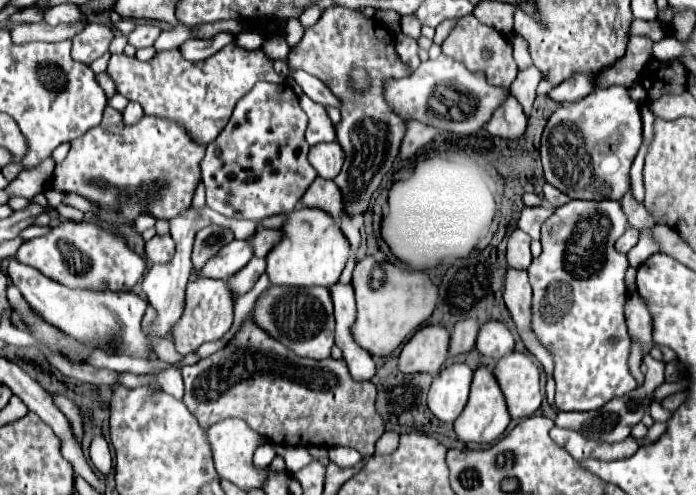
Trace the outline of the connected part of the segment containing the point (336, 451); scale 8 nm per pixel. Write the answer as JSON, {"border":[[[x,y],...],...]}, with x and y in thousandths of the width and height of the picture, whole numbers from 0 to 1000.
{"border":[[[480,901],[471,909],[474,913],[474,929],[480,937],[486,937],[489,945],[509,945],[520,921],[509,909],[509,905],[489,905],[489,901]]]}

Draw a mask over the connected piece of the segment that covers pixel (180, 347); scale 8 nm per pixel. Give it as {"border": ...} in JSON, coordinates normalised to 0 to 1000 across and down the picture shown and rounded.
{"border":[[[282,562],[270,570],[267,582],[267,622],[261,642],[247,663],[247,687],[259,715],[279,711],[287,695],[316,687],[333,659],[336,646],[336,590],[328,578],[328,566],[307,562]]]}

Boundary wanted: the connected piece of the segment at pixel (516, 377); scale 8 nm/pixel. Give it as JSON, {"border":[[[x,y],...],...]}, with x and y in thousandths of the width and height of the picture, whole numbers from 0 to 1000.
{"border":[[[736,711],[716,727],[710,760],[721,780],[733,840],[739,848],[759,844],[776,824],[776,747],[764,723],[750,711]]]}

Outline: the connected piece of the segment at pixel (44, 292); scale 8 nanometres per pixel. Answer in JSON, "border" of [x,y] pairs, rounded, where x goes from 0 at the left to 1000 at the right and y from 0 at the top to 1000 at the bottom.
{"border":[[[23,521],[11,533],[11,558],[20,578],[32,590],[37,610],[75,659],[103,675],[112,687],[132,687],[138,683],[141,699],[147,699],[155,683],[175,687],[175,715],[213,723],[218,703],[213,699],[210,683],[204,679],[201,651],[210,634],[213,610],[193,590],[135,590],[135,586],[103,586],[95,582],[75,562],[66,562],[57,545],[43,541]]]}

